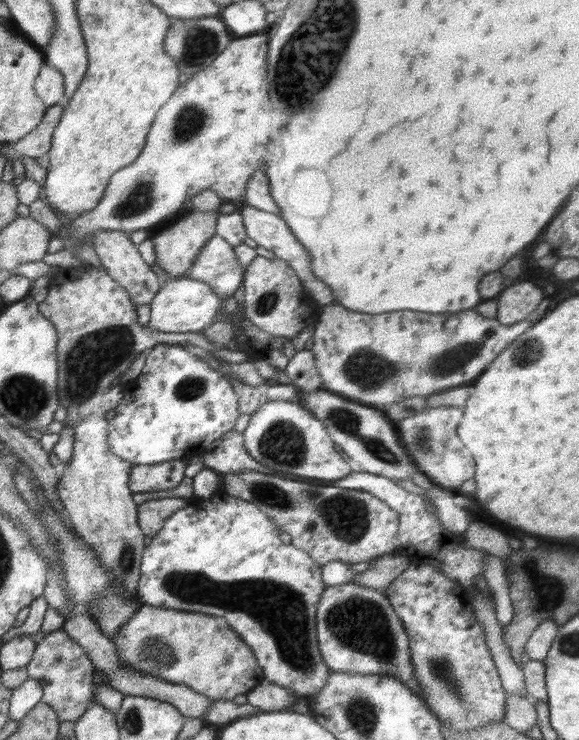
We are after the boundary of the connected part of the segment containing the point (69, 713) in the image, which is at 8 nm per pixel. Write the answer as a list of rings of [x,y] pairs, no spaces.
[[[64,629],[46,634],[36,644],[32,660],[25,668],[28,677],[40,681],[43,690],[41,704],[50,706],[60,721],[77,721],[88,710],[92,698],[92,672],[95,668],[86,651]]]

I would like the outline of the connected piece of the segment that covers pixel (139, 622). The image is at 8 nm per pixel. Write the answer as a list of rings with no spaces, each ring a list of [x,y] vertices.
[[[142,603],[140,610],[132,614],[132,618],[120,628],[118,634],[110,638],[110,642],[116,645],[120,661],[124,661],[130,669],[160,677],[164,681],[184,684],[214,700],[233,700],[238,694],[250,692],[264,679],[262,667],[258,664],[254,651],[226,619],[202,612],[184,612]]]

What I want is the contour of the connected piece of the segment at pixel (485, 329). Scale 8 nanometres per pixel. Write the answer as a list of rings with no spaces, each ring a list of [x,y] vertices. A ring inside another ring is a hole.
[[[330,304],[325,305],[318,313],[314,325],[314,344],[310,352],[314,352],[314,367],[322,379],[321,386],[325,391],[386,412],[390,406],[410,396],[428,397],[431,394],[473,383],[490,367],[491,362],[518,336],[529,330],[532,324],[533,319],[527,318],[503,326],[497,319],[481,316],[476,308],[463,310],[457,314],[395,311],[382,315],[366,315]],[[453,316],[458,318],[458,324],[455,329],[446,330],[444,323]]]

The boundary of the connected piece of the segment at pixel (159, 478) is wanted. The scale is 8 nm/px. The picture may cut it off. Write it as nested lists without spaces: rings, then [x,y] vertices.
[[[181,459],[158,464],[133,465],[128,477],[128,488],[134,494],[170,490],[182,482],[185,468],[186,465]]]

